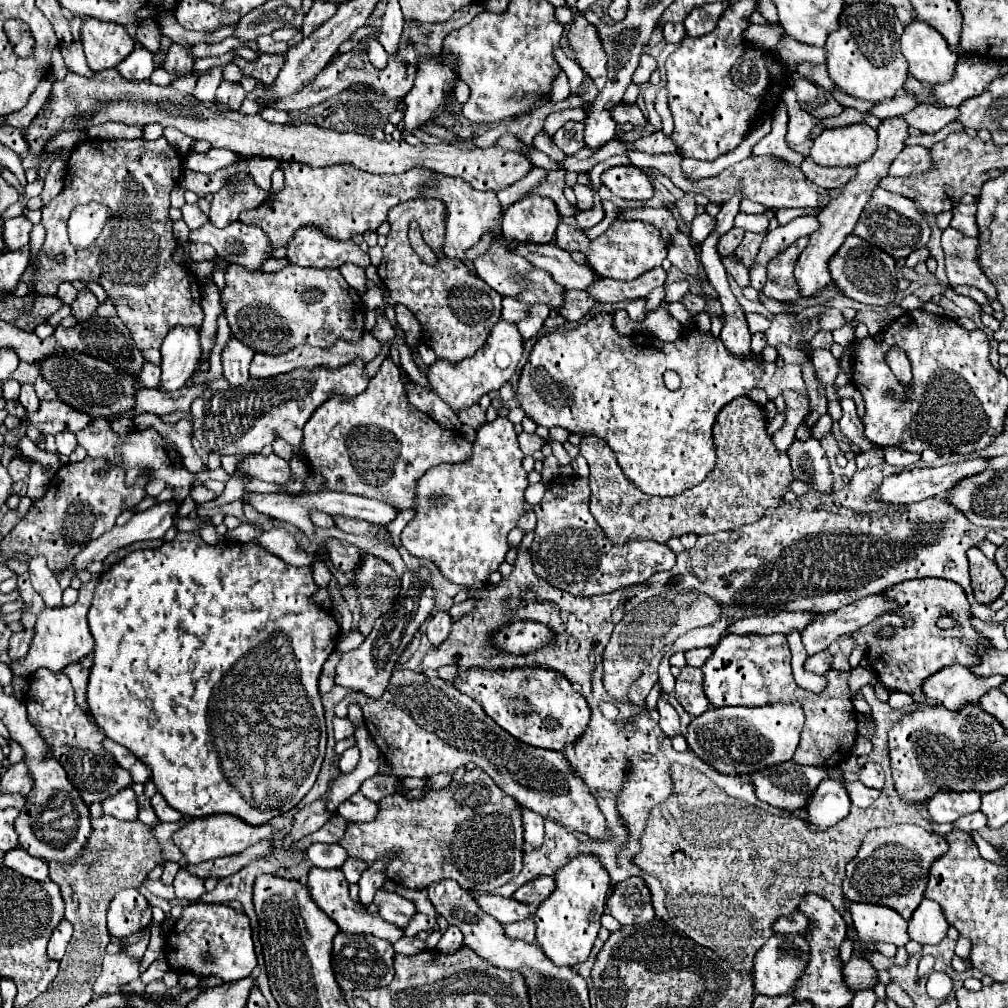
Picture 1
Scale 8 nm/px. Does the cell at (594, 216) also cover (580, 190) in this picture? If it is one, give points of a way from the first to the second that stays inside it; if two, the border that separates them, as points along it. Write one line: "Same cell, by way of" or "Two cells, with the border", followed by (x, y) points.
Two cells, with the border (581, 211), (588, 211), (594, 207), (593, 192), (588, 186)

